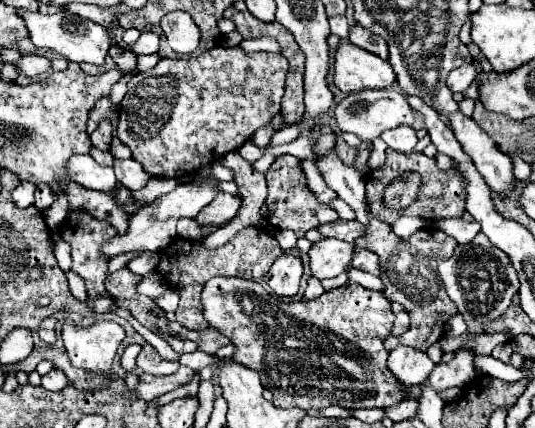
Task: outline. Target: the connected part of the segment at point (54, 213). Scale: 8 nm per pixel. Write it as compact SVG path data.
M52 184L52 190L56 190L56 192L60 194L60 198L58 198L56 204L52 204L50 210L46 212L46 224L48 224L50 230L54 230L56 226L60 226L62 220L66 218L66 214L68 214L68 200L62 196L60 186L58 186L58 184Z

